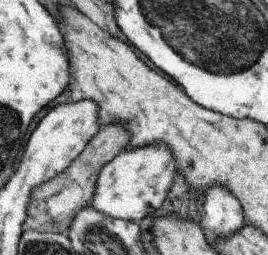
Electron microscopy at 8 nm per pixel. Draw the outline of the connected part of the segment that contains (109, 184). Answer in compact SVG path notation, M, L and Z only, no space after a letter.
M167 143L126 148L102 169L91 206L95 206L106 216L140 223L147 215L151 216L163 207L173 187L177 170L177 158L171 153Z

